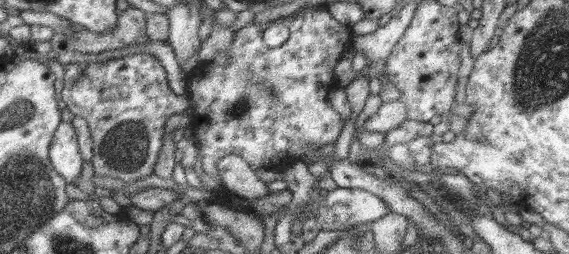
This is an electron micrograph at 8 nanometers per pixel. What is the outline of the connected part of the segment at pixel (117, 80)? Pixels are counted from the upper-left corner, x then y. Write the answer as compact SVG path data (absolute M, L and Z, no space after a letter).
M141 52L104 62L73 63L66 65L65 69L65 88L61 95L74 115L85 117L90 123L96 141L93 161L95 174L123 179L127 183L155 175L161 151L165 147L169 119L177 113L185 113L187 109L191 109L193 103L190 94L182 96L173 91L173 87L169 85L167 66L161 62L159 55Z

